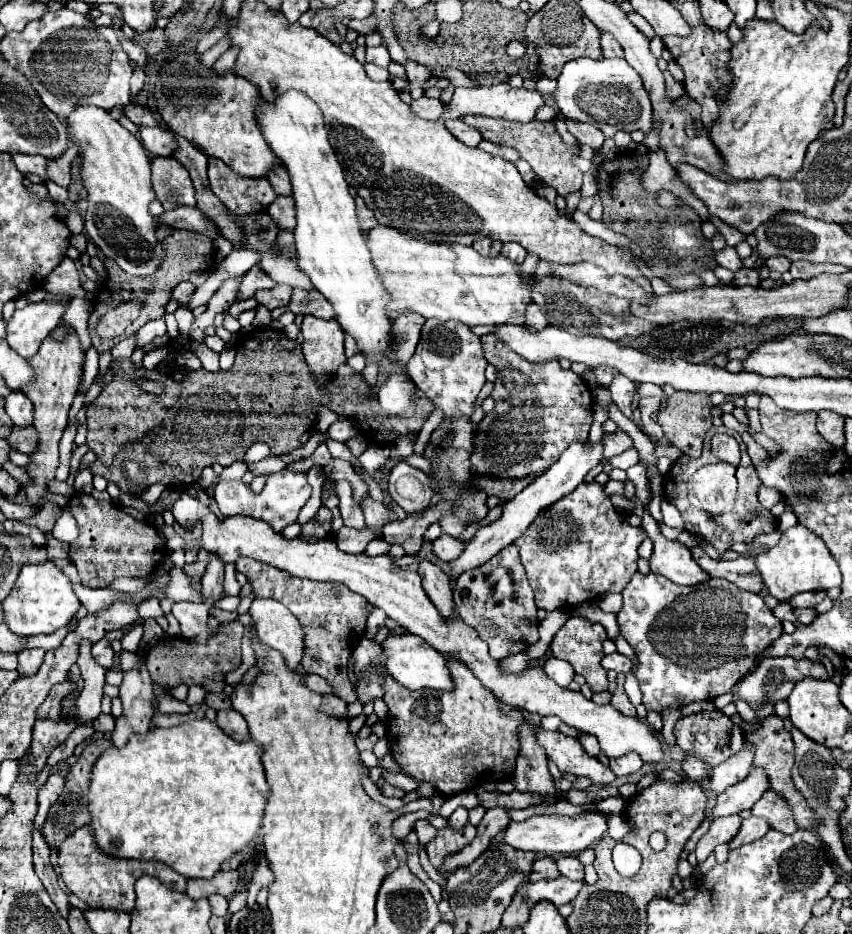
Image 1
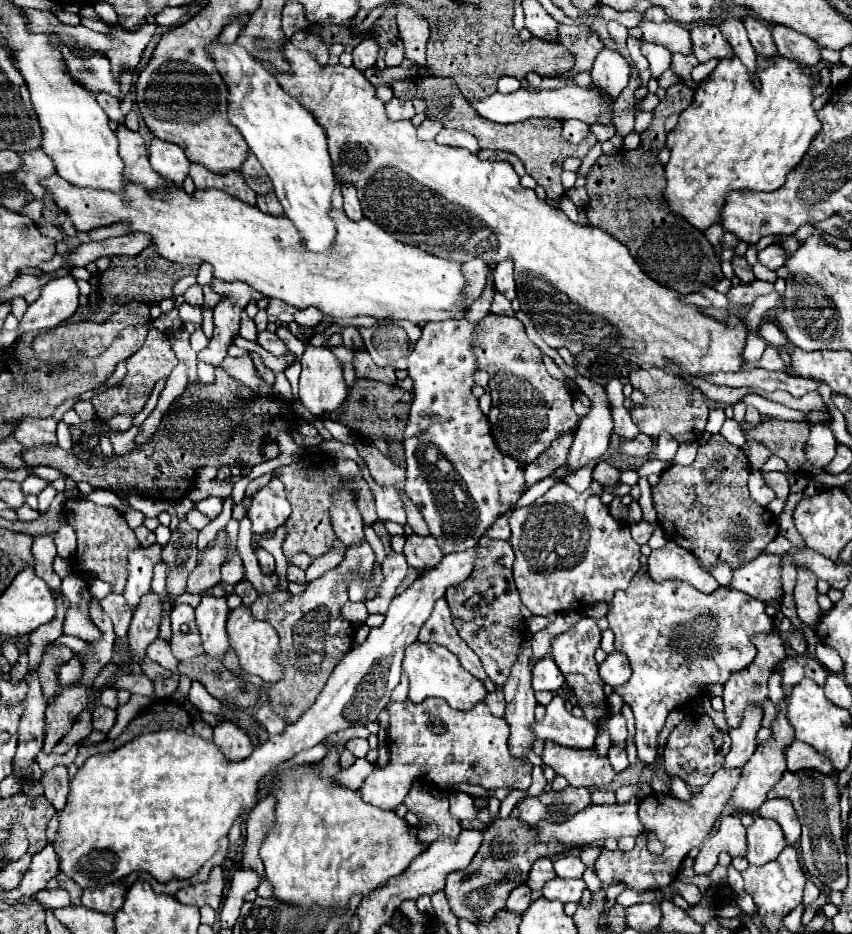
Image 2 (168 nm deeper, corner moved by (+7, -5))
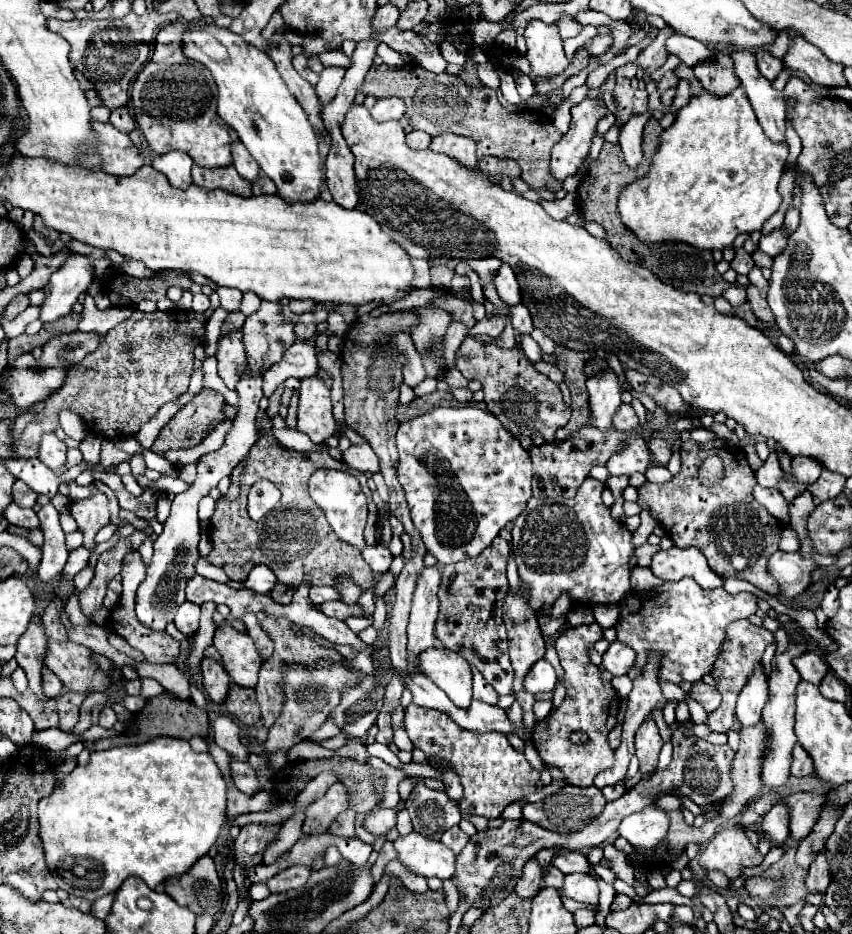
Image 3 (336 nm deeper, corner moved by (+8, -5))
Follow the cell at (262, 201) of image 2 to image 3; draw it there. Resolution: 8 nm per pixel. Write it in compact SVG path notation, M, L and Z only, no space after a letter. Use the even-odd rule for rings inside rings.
M261 173L261 177L253 181L253 195L269 195L269 193L275 193L275 185L269 177L265 177L265 173Z

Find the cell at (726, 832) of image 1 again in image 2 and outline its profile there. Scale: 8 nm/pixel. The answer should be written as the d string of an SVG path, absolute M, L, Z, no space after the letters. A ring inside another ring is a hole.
M726 815L720 819L720 827L712 833L700 847L700 853L694 859L694 871L710 873L718 863L718 855L726 851L732 857L746 855L746 829L740 823L738 815Z

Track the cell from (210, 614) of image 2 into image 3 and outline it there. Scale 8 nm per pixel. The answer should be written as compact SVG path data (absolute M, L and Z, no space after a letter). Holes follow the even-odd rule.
M203 659L201 661L201 673L203 673L203 687L209 699L217 705L223 705L227 699L227 693L231 689L231 679L221 667L219 661Z

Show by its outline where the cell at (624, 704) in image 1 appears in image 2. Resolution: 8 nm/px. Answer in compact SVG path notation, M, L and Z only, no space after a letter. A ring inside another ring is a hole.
M622 713L610 715L608 727L610 727L610 737L612 737L614 743L624 743L624 741L626 741L628 731L626 731L626 719L624 719Z

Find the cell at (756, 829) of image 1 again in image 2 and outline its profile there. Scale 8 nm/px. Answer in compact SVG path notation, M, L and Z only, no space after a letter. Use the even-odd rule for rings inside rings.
M756 817L754 823L746 831L748 831L748 835L746 835L746 839L748 839L746 859L748 859L748 863L764 865L768 861L774 861L774 857L778 857L786 845L782 829L772 819Z

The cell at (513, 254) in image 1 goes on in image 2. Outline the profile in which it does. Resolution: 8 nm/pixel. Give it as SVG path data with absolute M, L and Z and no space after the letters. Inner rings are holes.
M510 259L500 261L494 269L494 287L498 293L506 295L508 299L516 297L516 283L514 283L514 263Z

